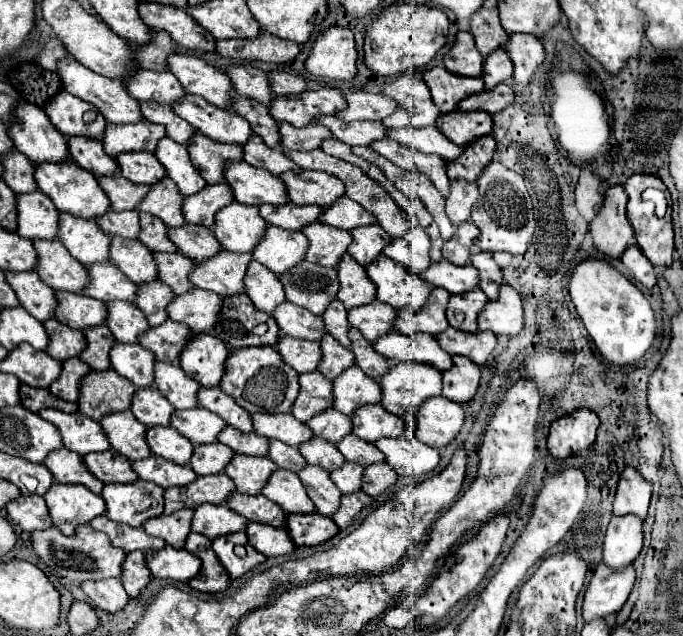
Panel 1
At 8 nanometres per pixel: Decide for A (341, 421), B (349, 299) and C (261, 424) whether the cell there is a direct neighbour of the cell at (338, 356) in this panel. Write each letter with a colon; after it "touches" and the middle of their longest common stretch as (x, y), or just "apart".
A: apart
B: apart
C: apart

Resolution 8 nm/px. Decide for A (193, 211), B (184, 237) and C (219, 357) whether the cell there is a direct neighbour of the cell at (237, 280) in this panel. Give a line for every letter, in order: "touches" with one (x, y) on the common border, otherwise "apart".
A: apart
B: touches (209, 258)
C: apart

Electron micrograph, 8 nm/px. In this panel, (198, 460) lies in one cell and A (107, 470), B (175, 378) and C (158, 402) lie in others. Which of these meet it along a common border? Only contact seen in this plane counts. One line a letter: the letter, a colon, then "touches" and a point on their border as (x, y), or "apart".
A: apart
B: apart
C: apart

